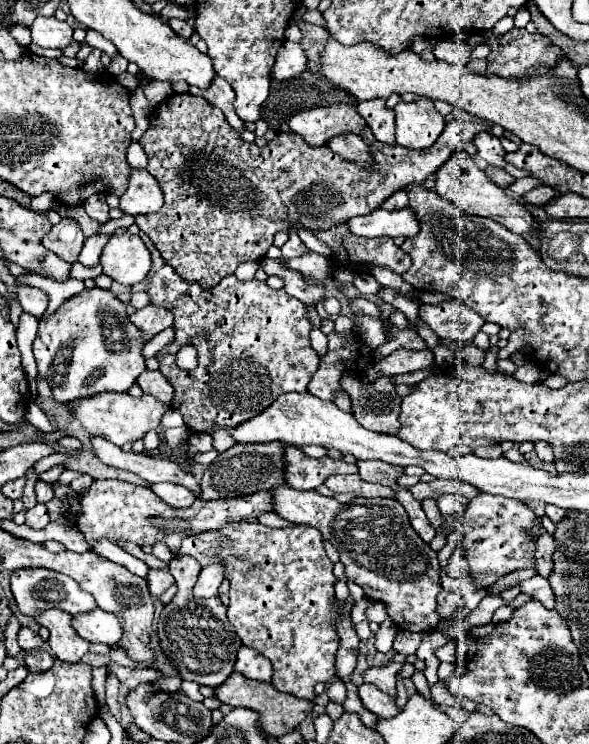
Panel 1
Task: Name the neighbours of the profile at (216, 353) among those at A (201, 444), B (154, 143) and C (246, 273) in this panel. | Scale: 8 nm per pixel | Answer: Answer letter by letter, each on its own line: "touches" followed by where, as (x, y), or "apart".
A: touches (201, 432)
B: touches (196, 282)
C: touches (242, 280)

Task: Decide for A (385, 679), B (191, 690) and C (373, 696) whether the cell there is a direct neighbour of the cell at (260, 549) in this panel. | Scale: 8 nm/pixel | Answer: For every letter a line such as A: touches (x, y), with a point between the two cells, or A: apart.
A: apart
B: apart
C: apart

